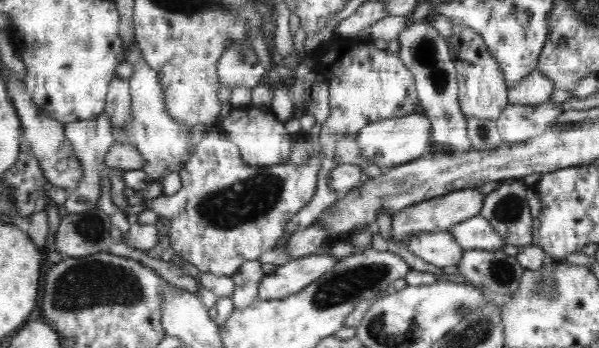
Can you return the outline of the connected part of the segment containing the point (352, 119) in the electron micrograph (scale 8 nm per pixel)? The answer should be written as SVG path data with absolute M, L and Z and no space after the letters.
M339 36L322 41L316 51L317 53L310 55L315 61L312 70L318 78L323 78L327 82L330 106L330 114L323 123L320 123L318 141L322 163L312 199L292 219L288 219L284 233L294 233L312 225L332 203L336 203L336 190L330 186L328 175L339 165L336 163L336 143L344 135L355 138L358 131L364 129L368 123L422 111L420 104L418 105L420 98L416 92L414 76L398 53L387 53L386 50L378 49L370 40L347 40Z

